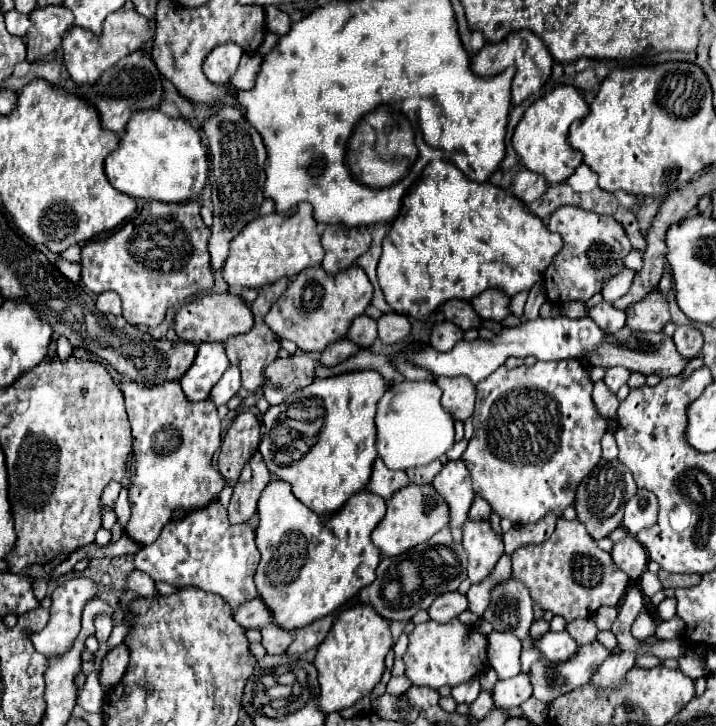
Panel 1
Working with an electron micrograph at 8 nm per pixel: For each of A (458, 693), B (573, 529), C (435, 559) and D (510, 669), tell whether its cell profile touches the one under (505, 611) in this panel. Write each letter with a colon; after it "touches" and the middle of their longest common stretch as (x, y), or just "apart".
A: apart
B: touches (525, 584)
C: apart
D: touches (510, 633)

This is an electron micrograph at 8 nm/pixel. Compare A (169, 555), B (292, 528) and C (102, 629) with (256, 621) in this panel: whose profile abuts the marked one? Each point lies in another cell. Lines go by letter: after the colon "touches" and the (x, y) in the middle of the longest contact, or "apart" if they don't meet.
A: touches (244, 602)
B: touches (266, 608)
C: apart

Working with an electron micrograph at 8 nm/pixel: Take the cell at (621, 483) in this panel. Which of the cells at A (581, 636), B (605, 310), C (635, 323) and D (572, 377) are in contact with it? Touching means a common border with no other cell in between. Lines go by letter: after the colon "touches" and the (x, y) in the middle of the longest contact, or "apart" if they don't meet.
A: apart
B: apart
C: apart
D: touches (582, 479)

